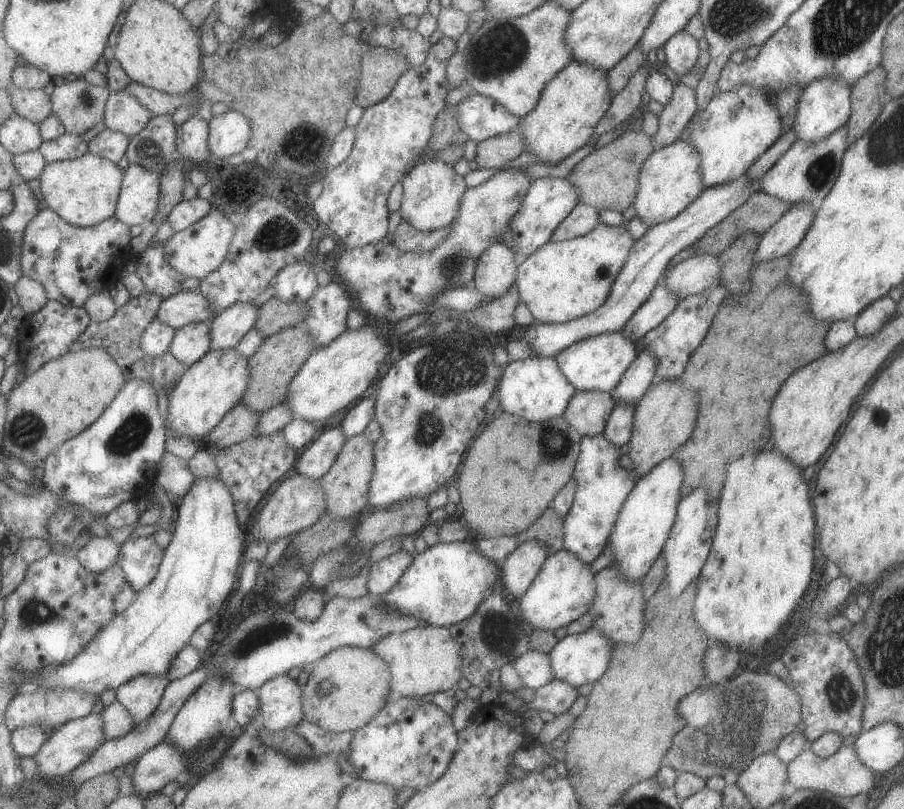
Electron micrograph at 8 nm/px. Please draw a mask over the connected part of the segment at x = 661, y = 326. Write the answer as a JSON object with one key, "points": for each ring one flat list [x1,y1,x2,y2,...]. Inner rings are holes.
{"points":[[719,283,703,292,686,296,677,303,673,312,670,312,655,328,644,334,645,348,650,350,657,359,654,382,679,376,685,370,691,352,701,344,703,336,707,334,711,321,727,294,726,288]]}

